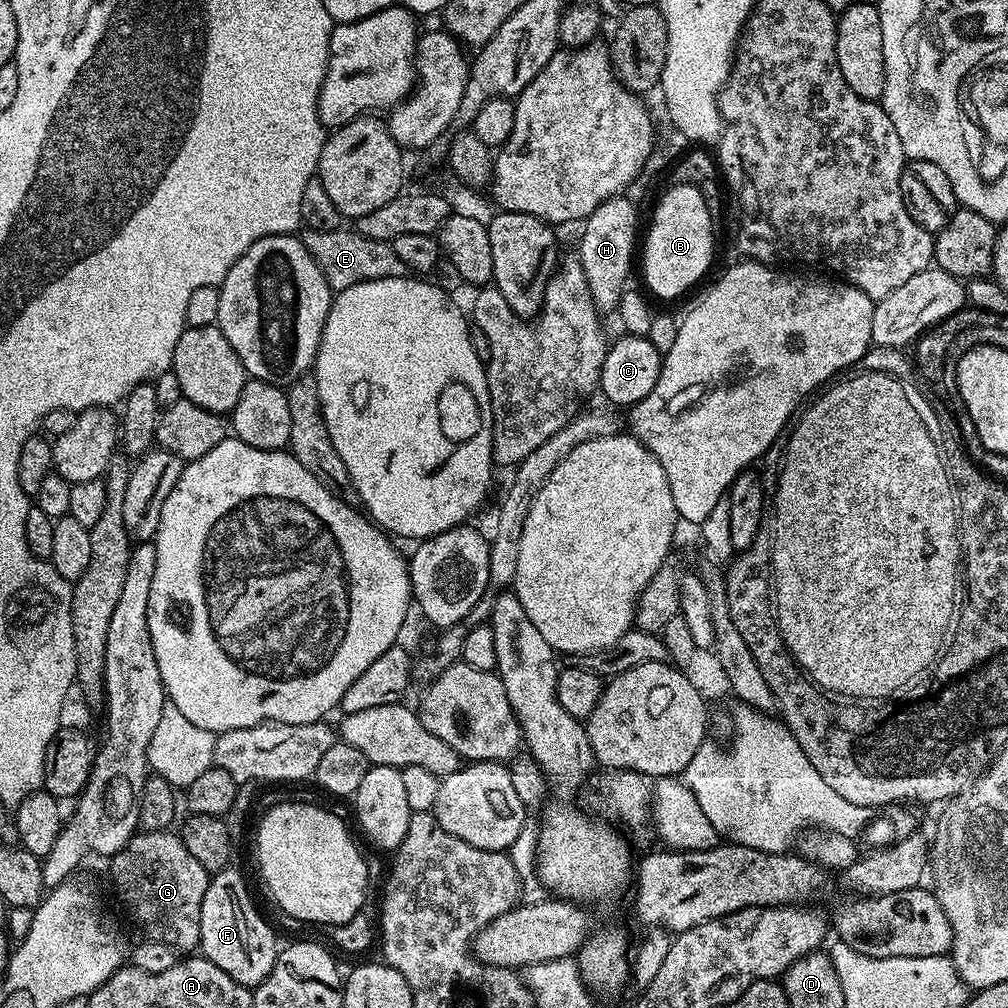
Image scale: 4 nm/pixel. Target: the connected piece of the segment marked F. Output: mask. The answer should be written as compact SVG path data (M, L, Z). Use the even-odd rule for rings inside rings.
M236 866L215 873L202 898L202 926L199 951L202 956L224 970L226 974L248 989L255 989L270 974L278 955L276 932L256 909L248 884Z

